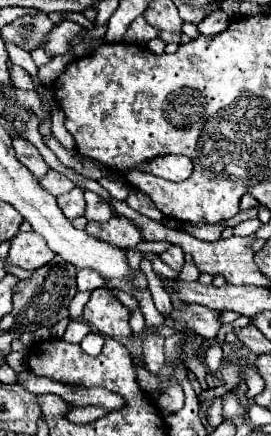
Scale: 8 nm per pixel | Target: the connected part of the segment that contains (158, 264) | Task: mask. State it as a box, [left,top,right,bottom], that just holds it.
[142,253,180,280]

